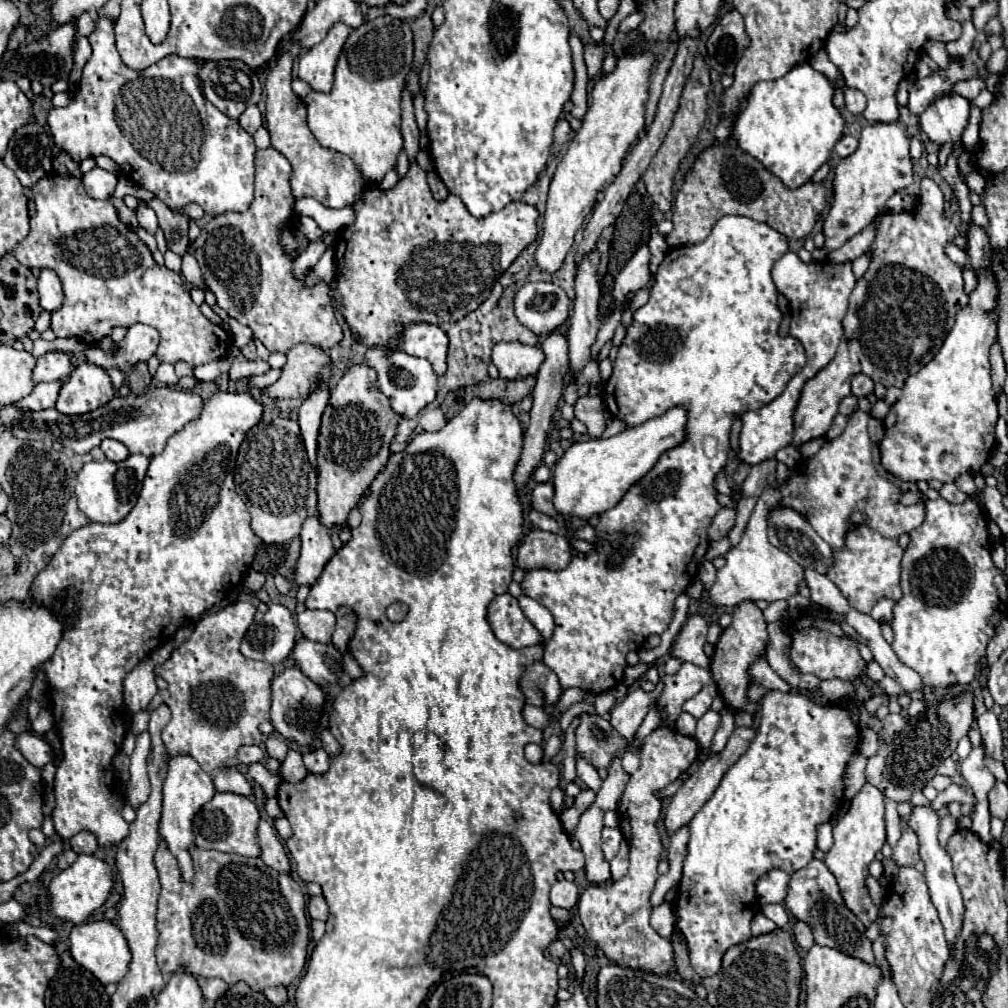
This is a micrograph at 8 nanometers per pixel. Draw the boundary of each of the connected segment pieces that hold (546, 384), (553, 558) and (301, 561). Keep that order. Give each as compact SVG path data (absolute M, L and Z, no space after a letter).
M558 331L550 333L544 341L542 341L542 351L546 355L538 375L536 375L536 385L532 389L532 409L530 409L530 423L526 427L524 433L524 447L522 447L522 455L520 461L516 463L516 471L514 471L514 485L518 491L522 491L530 479L530 475L534 473L534 469L542 463L542 455L544 455L544 445L546 445L546 435L548 429L552 425L552 417L558 411L558 401L564 393L564 375L568 373L568 343L566 337Z
M532 529L518 547L516 563L522 571L530 571L536 567L564 569L570 563L570 557L572 549L566 537Z
M310 517L302 527L302 549L294 569L296 585L314 585L324 569L324 565L336 553L330 541L330 531L318 521L318 517Z

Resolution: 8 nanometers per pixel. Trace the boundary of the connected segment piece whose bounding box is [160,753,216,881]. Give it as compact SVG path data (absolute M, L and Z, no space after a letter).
M170 755L168 759L168 773L164 779L164 801L162 801L162 819L160 819L160 837L168 843L170 851L176 855L180 863L182 877L190 881L194 877L192 859L188 855L188 849L194 845L194 833L192 833L192 817L196 811L208 803L214 797L216 789L212 783L212 777L200 769L200 765L188 755Z

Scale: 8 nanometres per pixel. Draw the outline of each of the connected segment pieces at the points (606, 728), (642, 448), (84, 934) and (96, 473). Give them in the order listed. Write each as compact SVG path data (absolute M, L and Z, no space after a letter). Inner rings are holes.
M580 713L580 723L576 727L576 751L590 759L590 763L598 767L608 767L614 755L622 755L630 741L624 741L616 735L606 719L600 715ZM614 733L614 735L612 735Z
M674 407L664 415L654 417L638 427L624 429L610 439L588 439L574 443L554 465L552 503L556 513L566 519L580 517L582 521L590 521L590 517L614 507L628 487L654 467L666 449L672 449L684 441L684 423L686 411Z
M106 919L76 925L70 933L70 955L78 965L94 973L94 977L98 977L104 985L118 983L124 977L124 973L128 973L128 961L132 959L126 937L112 921L106 921Z
M130 455L120 463L112 463L108 459L86 463L78 473L78 483L74 489L80 511L94 523L104 523L104 525L120 523L138 501L142 481L148 471L148 463L150 459L144 455Z

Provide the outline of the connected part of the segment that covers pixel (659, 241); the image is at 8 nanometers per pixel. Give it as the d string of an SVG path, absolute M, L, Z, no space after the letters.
M650 217L650 223L652 223L650 241L648 241L648 249L650 249L650 253L652 253L652 259L650 259L650 275L656 275L656 269L658 269L658 265L662 263L662 259L664 259L664 253L666 253L668 245L666 245L664 237L658 233L656 223L654 223L654 219L652 219L652 217Z

